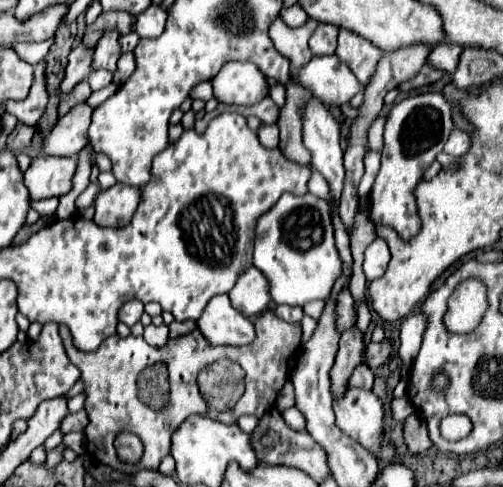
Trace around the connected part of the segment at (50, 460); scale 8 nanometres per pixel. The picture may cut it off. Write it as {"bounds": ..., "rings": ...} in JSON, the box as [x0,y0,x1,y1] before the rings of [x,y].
{"bounds":[45,445,65,471],"rings":[[[59,445],[57,449],[53,449],[53,451],[49,451],[49,453],[47,453],[47,461],[45,461],[45,469],[47,469],[47,471],[55,471],[57,463],[63,459],[61,449],[65,449],[65,447],[63,447],[63,445]]]}

